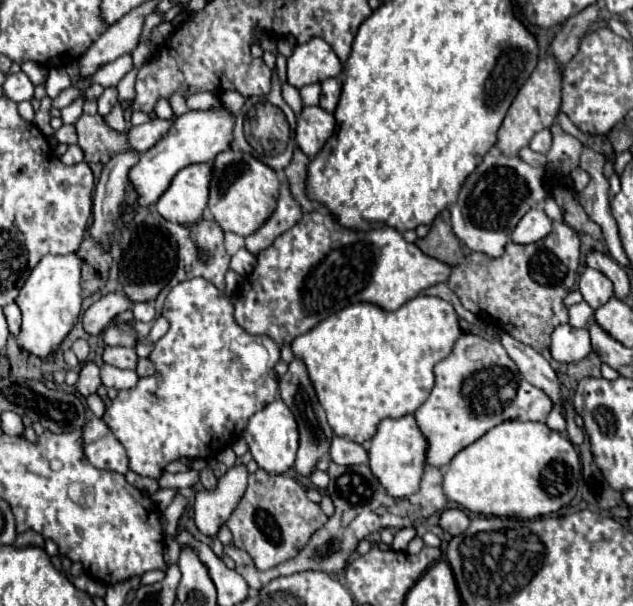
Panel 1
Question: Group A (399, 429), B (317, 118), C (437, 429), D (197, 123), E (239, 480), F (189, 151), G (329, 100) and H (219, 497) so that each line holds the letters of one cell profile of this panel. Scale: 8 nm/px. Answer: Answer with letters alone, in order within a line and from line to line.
A
B
C
D F
E H
G

